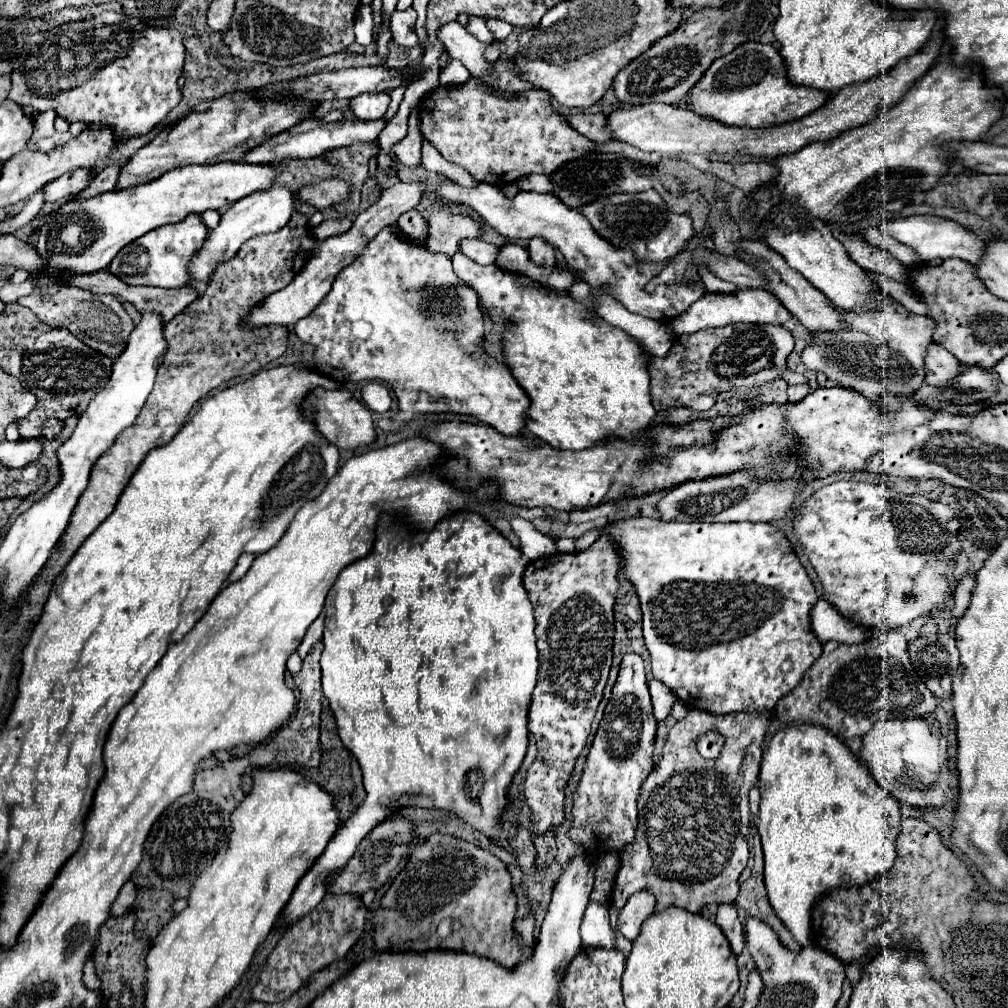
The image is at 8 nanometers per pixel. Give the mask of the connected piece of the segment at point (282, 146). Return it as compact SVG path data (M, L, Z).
M318 120L312 122L302 122L286 132L280 132L278 136L272 136L268 140L264 140L260 146L256 146L254 150L250 150L246 154L246 162L252 164L260 164L260 162L274 162L286 156L294 156L294 158L316 158L320 154L324 154L330 148L340 148L340 146L348 146L356 140L362 142L376 142L380 130L384 128L384 120L372 120L372 122L330 122L330 124L322 124Z

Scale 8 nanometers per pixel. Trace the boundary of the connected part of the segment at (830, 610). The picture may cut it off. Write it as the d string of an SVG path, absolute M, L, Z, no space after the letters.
M818 600L816 606L810 612L812 618L812 632L816 634L816 638L824 644L830 640L836 642L844 642L844 644L860 644L870 640L870 632L852 624L850 620L846 620L844 616L840 616L836 612L836 608L832 604L828 604L826 600Z

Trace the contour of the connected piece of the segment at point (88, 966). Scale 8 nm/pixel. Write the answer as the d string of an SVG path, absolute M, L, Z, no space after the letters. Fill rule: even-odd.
M88 960L84 964L84 978L82 980L88 990L98 990L100 988L100 980L98 980L98 976L94 972L94 962L92 960Z

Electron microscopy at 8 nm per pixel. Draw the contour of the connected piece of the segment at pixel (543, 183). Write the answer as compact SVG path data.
M544 174L524 176L524 178L516 180L514 186L516 186L518 190L532 190L532 192L546 192L546 194L552 190L552 184L550 184L548 176L544 176Z

